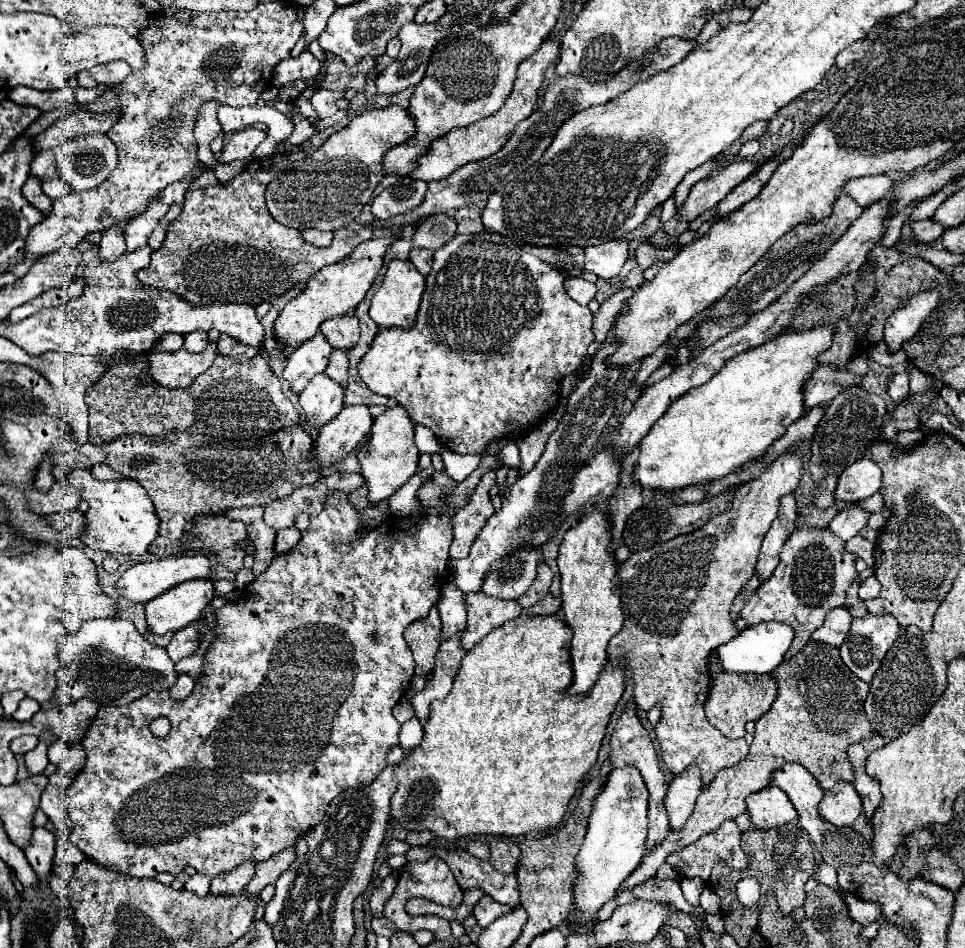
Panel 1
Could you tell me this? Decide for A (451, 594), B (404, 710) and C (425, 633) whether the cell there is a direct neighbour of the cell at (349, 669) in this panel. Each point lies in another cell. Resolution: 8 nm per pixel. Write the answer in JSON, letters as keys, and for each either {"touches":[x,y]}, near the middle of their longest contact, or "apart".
{"A":{"touches":[440,592]},"B":{"touches":[392,712]},"C":{"touches":[407,643]}}

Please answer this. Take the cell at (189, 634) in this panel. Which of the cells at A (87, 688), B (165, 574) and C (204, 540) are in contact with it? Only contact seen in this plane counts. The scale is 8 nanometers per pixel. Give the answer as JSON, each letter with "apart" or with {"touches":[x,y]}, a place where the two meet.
{"A":{"touches":[168,656]},"B":"apart","C":"apart"}

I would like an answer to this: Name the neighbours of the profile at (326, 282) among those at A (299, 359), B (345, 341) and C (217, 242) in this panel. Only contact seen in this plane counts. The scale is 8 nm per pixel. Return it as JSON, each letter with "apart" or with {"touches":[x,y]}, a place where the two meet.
{"A":{"touches":[307,339]},"B":{"touches":[332,318]},"C":{"touches":[346,256]}}

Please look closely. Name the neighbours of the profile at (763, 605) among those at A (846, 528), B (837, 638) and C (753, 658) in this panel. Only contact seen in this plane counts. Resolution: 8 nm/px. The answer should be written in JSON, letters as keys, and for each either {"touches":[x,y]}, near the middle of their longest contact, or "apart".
{"A":{"touches":[835,534]},"B":{"touches":[824,620]},"C":{"touches":[782,623]}}

